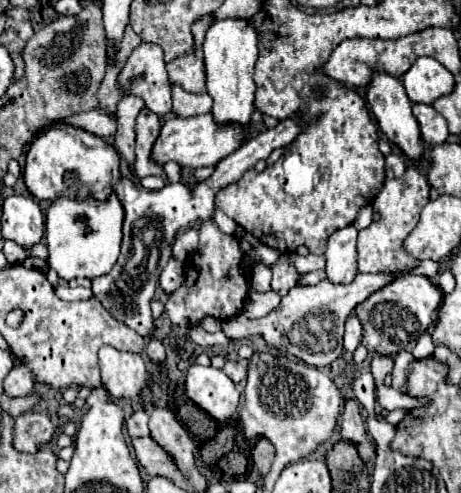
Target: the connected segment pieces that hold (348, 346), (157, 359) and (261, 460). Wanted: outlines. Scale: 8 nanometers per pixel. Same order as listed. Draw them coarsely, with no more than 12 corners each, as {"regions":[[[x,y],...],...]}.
{"regions":[[[352,313],[346,321],[344,349],[354,353],[362,341],[362,323]],[[150,339],[146,355],[152,363],[166,359],[164,345],[158,339]],[[266,437],[256,443],[252,461],[262,475],[274,461],[274,445]]]}

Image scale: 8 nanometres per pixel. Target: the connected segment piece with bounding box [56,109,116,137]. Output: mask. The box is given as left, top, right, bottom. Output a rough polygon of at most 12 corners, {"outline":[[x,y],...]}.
{"outline":[[98,109],[78,113],[56,123],[66,123],[110,137],[116,133],[112,115]]}

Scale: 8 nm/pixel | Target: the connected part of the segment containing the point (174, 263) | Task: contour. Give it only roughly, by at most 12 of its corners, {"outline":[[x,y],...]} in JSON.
{"outline":[[172,257],[160,273],[164,293],[182,285],[184,263]]}

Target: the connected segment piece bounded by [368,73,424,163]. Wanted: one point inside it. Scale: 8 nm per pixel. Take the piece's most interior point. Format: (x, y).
(393, 110)

